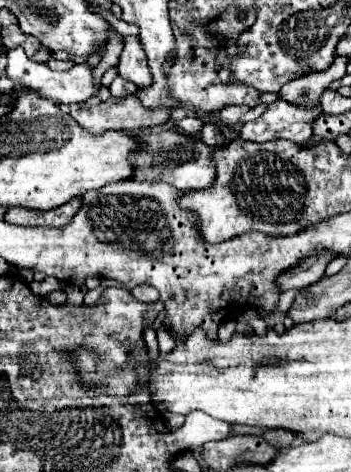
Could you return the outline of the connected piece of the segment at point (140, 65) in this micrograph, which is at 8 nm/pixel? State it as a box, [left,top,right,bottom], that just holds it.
[117,37,153,89]

